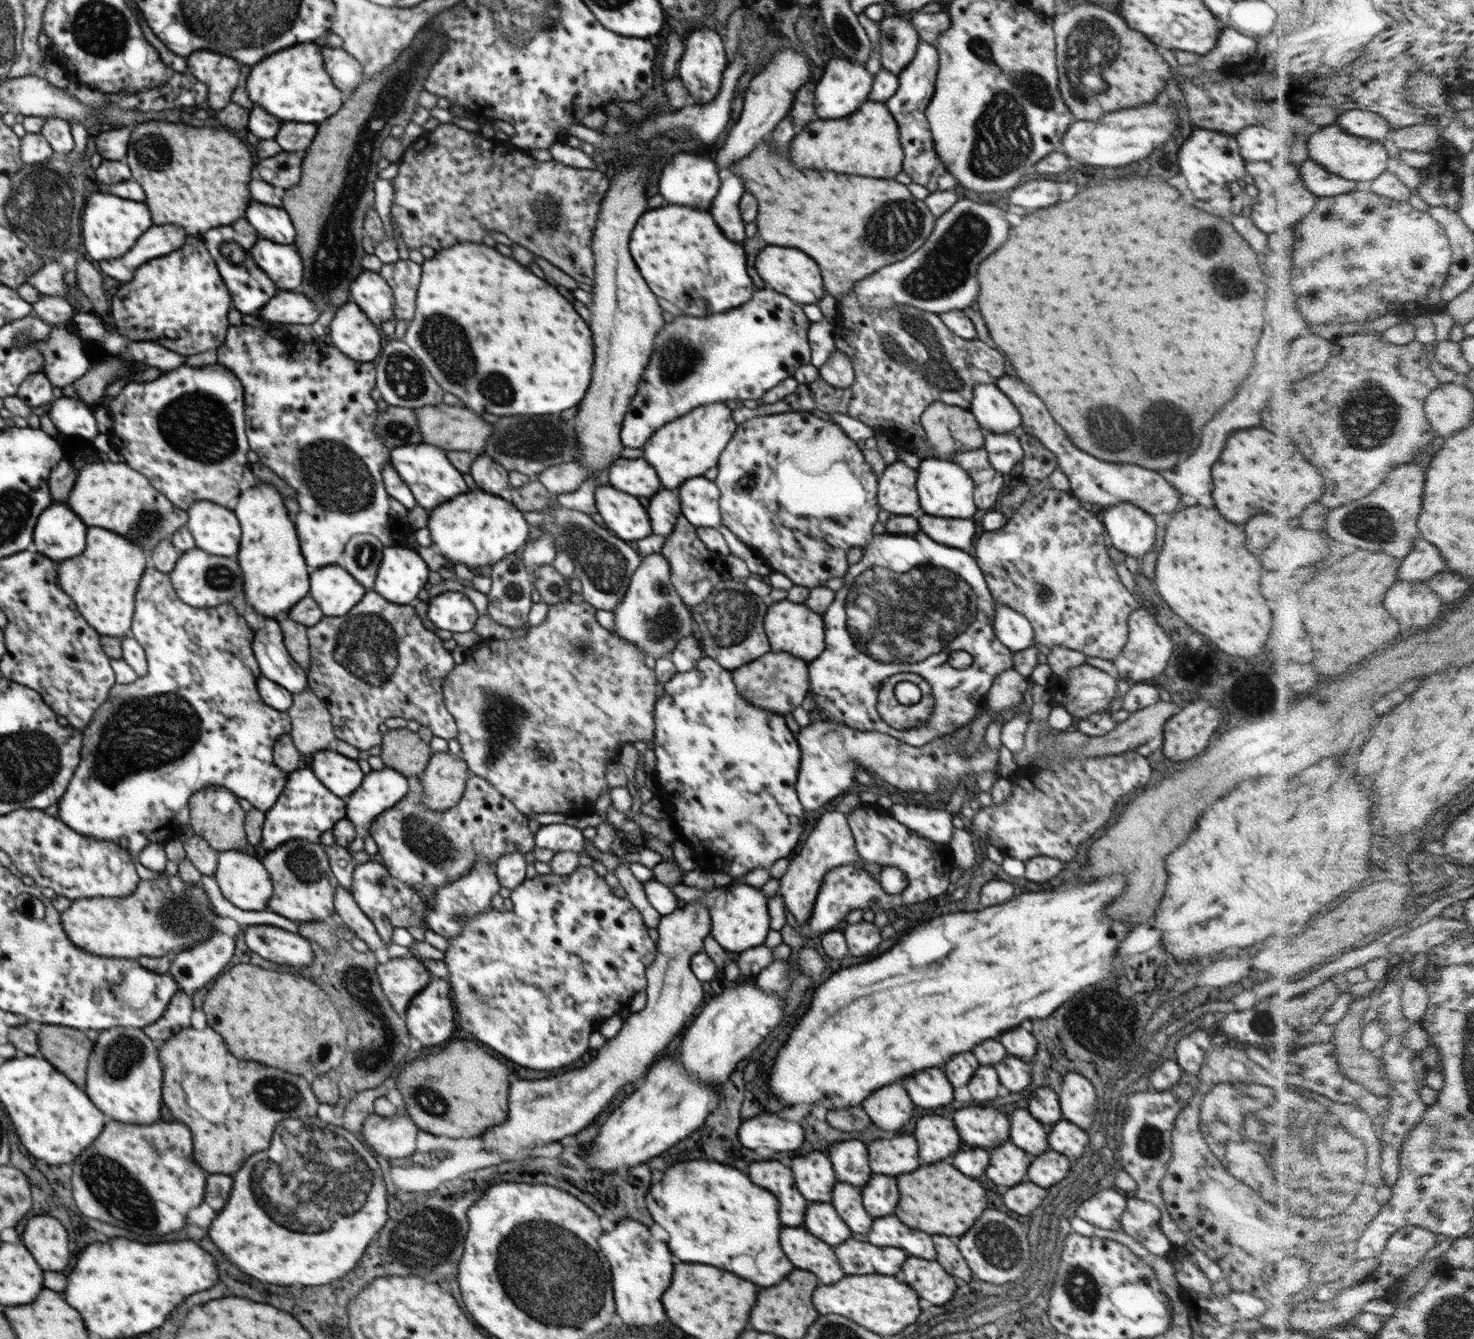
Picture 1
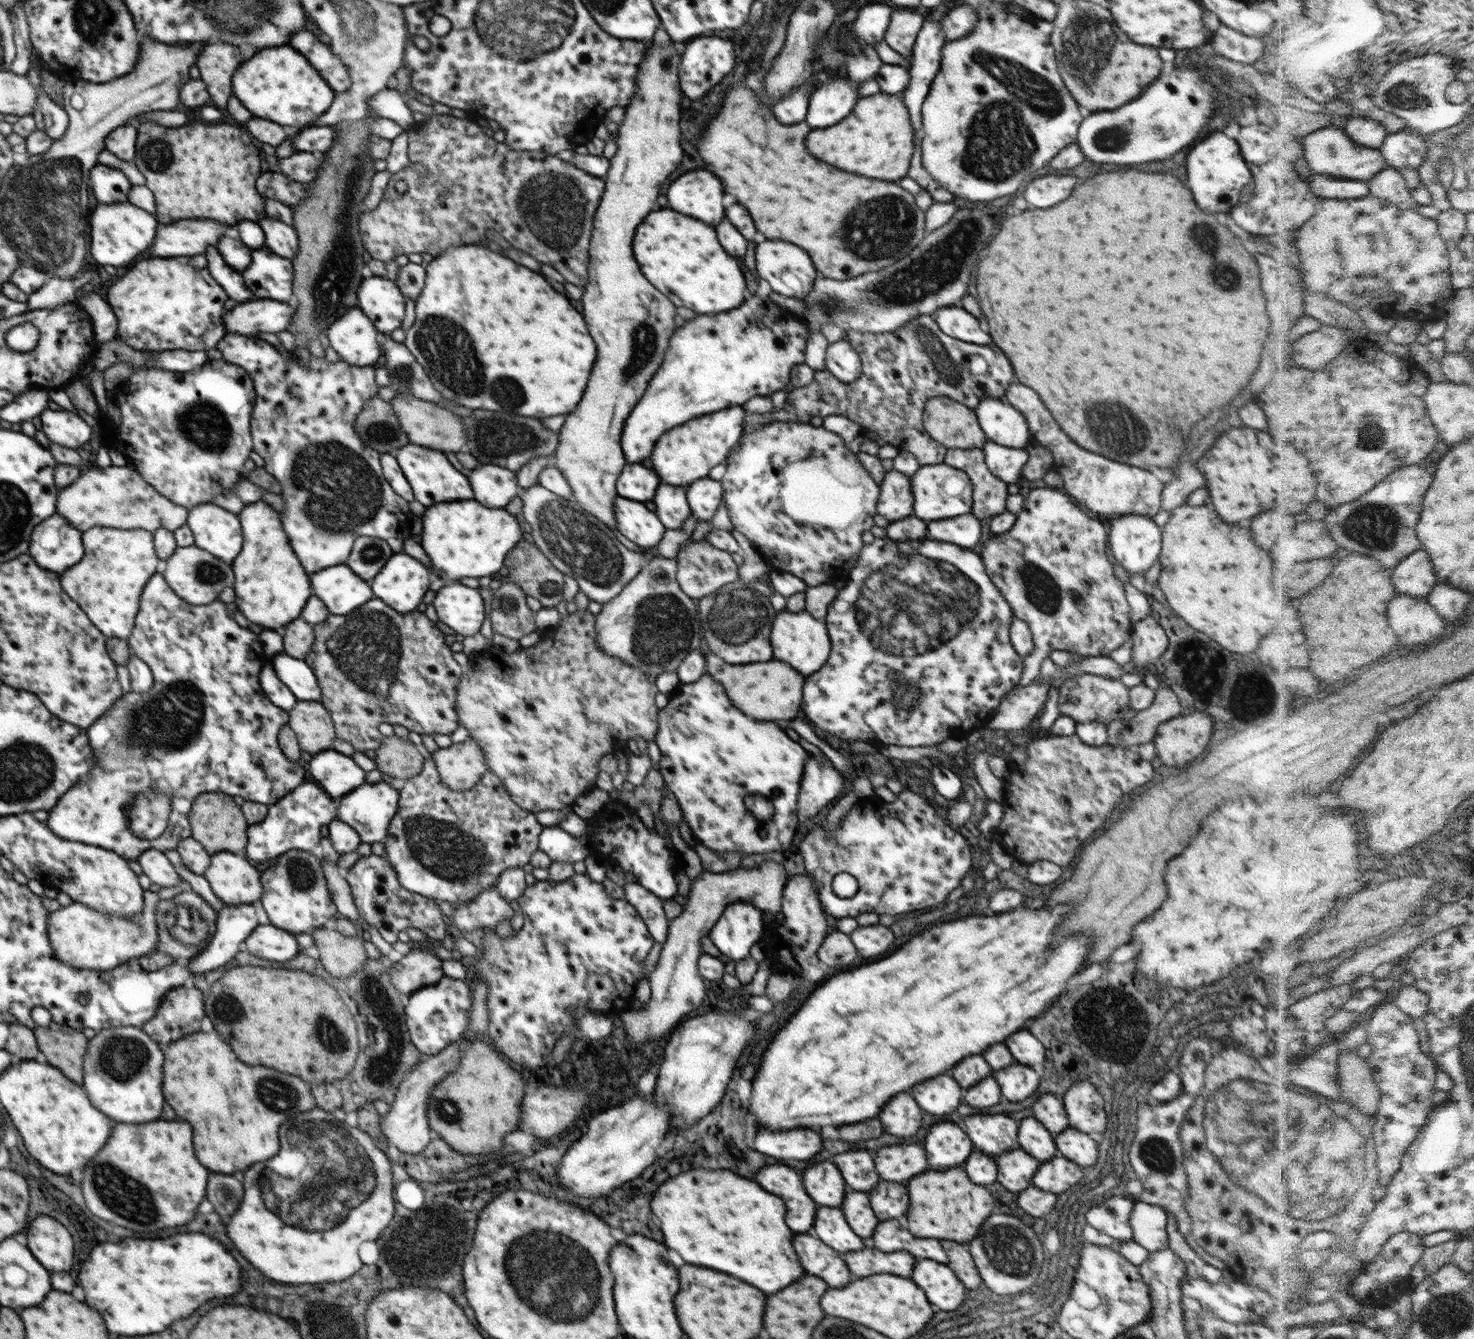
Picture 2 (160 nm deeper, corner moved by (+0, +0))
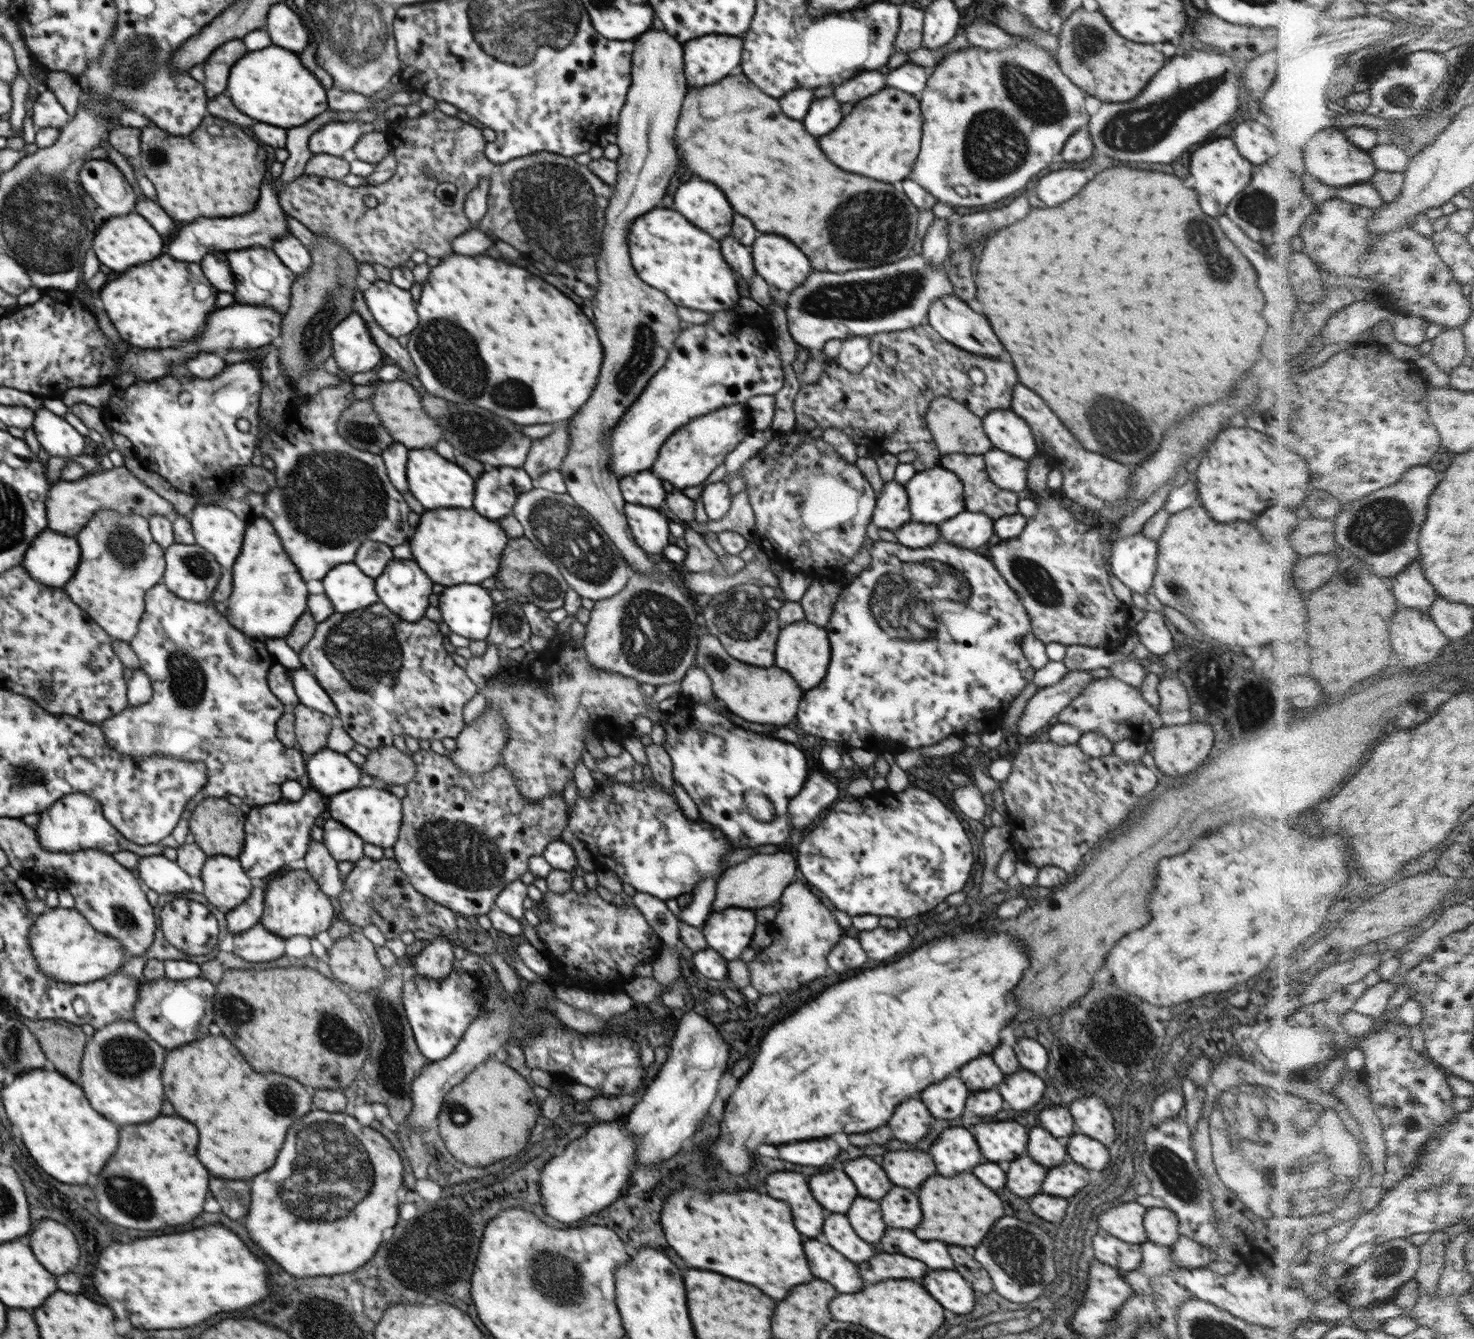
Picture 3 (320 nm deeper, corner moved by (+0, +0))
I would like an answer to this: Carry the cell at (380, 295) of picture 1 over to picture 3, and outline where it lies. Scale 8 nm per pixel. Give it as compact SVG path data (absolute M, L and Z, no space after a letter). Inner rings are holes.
M376 279L362 298L375 321L392 337L409 335L418 326L416 303L408 290Z

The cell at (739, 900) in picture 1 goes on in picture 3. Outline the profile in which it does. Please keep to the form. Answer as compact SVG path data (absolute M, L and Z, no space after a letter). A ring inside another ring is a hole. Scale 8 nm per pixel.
M728 907L712 911L702 928L708 947L731 961L749 947L758 923L753 909Z

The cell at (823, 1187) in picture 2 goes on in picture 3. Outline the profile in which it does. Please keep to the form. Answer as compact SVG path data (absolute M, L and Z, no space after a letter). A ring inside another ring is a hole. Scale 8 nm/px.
M828 1170L808 1180L814 1198L830 1212L848 1212L852 1200L859 1196L852 1180L842 1170Z

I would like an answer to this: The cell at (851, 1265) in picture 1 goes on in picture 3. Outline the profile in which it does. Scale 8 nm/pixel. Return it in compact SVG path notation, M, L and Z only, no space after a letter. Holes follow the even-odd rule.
M876 1254L868 1262L858 1264L860 1274L868 1282L882 1280L918 1280L926 1274L926 1264L902 1254Z

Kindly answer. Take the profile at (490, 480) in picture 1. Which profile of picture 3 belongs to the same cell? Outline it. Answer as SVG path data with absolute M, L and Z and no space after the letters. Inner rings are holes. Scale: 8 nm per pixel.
M507 467L483 472L475 484L473 510L490 520L500 520L512 513L520 494L535 486L522 467Z

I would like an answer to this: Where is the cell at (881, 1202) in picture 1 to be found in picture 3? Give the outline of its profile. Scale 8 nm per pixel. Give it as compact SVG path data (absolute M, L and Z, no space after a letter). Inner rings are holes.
M894 1186L882 1200L882 1218L890 1228L906 1228L914 1230L922 1220L922 1210L918 1196L906 1188Z

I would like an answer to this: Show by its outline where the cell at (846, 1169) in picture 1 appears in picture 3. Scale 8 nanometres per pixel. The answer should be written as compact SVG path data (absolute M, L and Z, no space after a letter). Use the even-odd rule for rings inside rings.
M858 1158L858 1160L846 1162L844 1172L856 1184L856 1188L860 1192L859 1196L864 1196L864 1198L878 1200L878 1198L884 1198L884 1194L888 1194L888 1190L892 1190L892 1184L890 1184L886 1172L882 1170L882 1166L874 1164L870 1158Z

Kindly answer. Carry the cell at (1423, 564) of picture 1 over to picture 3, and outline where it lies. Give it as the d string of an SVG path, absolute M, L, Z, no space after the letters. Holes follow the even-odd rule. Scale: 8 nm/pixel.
M1414 562L1404 572L1390 578L1390 584L1394 586L1401 604L1426 613L1431 612L1440 595L1435 584L1426 578L1420 562Z

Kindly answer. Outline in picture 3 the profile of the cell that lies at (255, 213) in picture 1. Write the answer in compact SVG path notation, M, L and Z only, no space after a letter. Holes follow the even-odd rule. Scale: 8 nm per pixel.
M291 233L280 236L280 239L276 239L272 250L276 253L278 259L288 267L289 270L292 270L294 278L307 275L310 267L312 267L310 251Z

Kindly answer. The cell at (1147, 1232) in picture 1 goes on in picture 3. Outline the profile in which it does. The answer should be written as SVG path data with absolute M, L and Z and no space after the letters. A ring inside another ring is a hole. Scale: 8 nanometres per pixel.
M1163 1207L1148 1208L1142 1225L1147 1232L1148 1241L1154 1244L1171 1247L1181 1235L1176 1213Z

